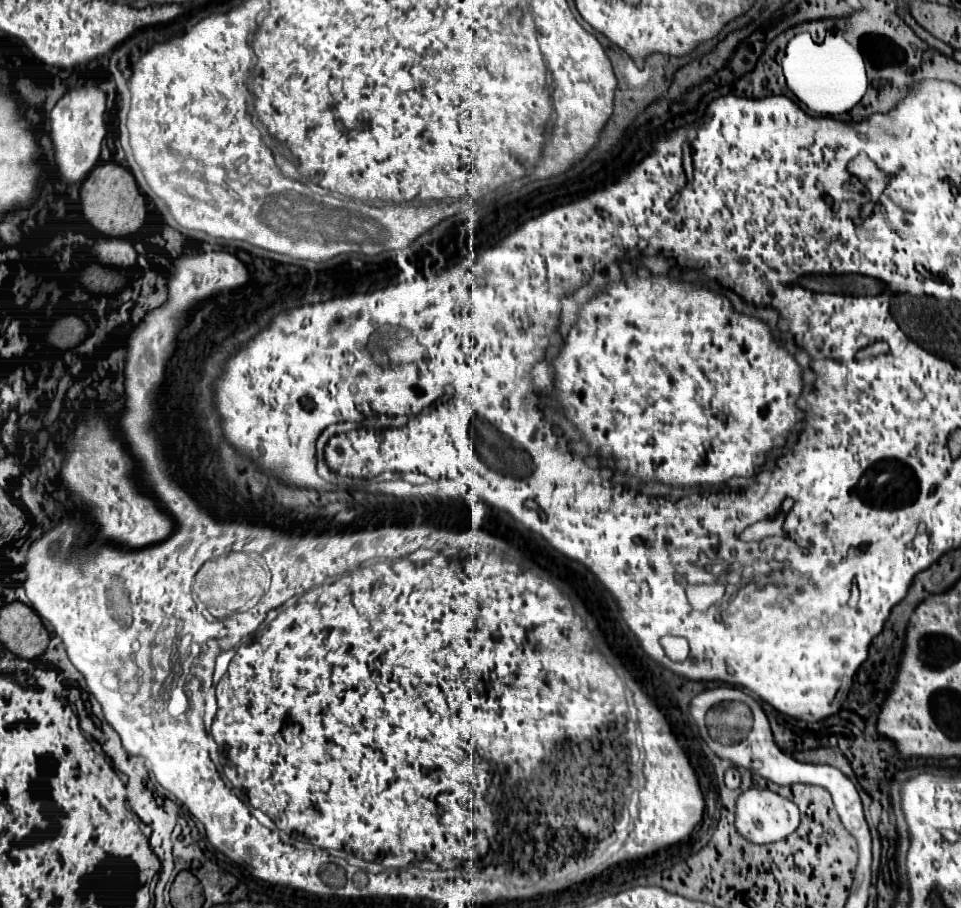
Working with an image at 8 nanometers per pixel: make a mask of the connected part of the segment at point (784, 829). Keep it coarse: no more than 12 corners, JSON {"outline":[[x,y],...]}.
{"outline":[[750,787],[736,829],[756,845],[786,839],[800,823],[786,797]]}

